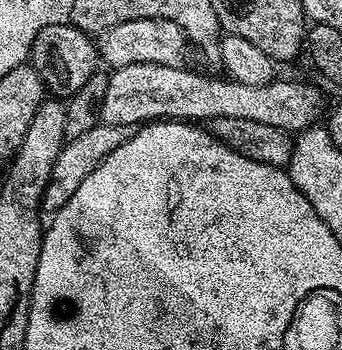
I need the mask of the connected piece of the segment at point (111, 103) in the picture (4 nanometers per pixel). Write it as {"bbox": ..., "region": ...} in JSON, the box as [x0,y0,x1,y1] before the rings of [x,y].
{"bbox":[99,63,319,131],"region":[[[133,63],[114,70],[108,76],[105,99],[99,102],[104,125],[142,126],[152,121],[185,121],[210,123],[214,117],[249,119],[288,131],[302,131],[319,113],[319,101],[313,88],[297,81],[276,79],[270,85],[249,87],[224,76],[205,77],[188,67],[165,67],[157,63]]]}

